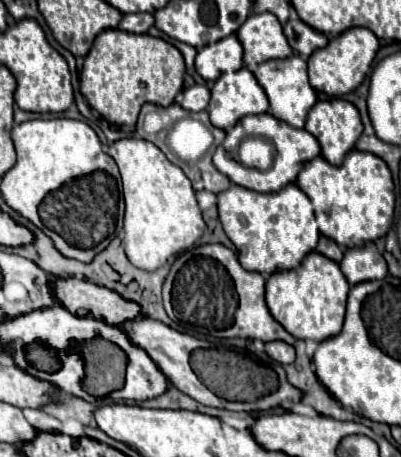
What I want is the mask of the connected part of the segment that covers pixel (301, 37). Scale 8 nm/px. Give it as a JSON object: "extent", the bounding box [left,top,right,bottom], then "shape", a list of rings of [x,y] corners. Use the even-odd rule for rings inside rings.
{"extent":[284,18,328,58],"shape":[[[300,18],[298,20],[288,20],[284,24],[284,34],[286,34],[290,46],[304,58],[308,58],[314,50],[324,48],[328,44],[328,38],[322,32],[314,30],[306,22],[302,22]]]}

